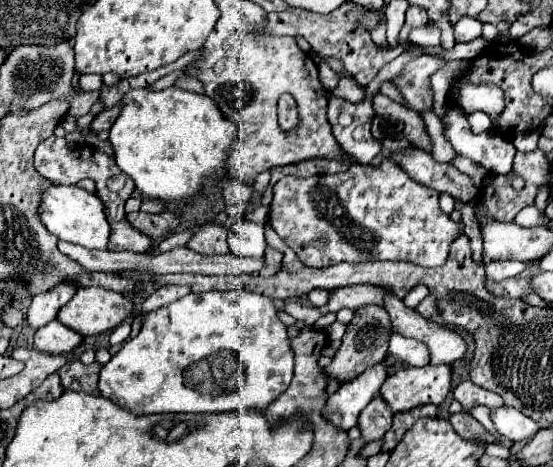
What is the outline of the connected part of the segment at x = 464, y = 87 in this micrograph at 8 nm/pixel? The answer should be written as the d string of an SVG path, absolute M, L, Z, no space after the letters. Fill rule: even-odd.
M458 72L454 76L454 82L458 82L458 90L462 90L460 98L462 98L462 106L468 114L472 112L486 112L492 118L492 130L500 130L496 124L496 116L502 114L504 110L504 92L498 86L490 86L490 84L470 84L470 82L462 82L462 72Z

